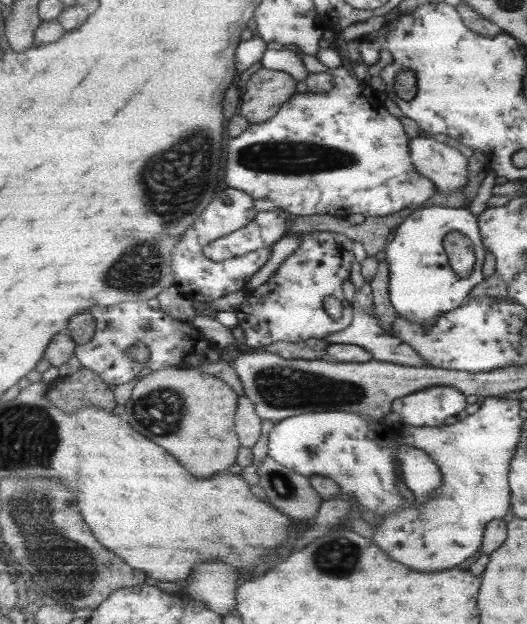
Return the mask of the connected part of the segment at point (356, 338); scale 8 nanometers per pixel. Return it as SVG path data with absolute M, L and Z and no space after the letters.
M364 283L359 291L355 291L352 298L352 305L355 310L352 324L346 330L329 334L324 338L329 345L335 343L356 344L371 352L373 359L377 361L393 362L394 364L404 366L427 366L427 360L422 358L418 351L414 350L409 343L402 342L401 338L384 330L376 317L374 317L375 302L373 287L370 286L370 283Z

